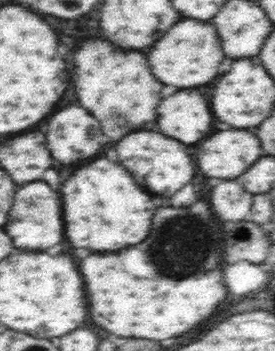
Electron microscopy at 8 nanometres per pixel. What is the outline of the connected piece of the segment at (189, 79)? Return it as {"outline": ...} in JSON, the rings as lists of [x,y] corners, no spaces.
{"outline":[[[183,19],[179,23],[175,23],[147,53],[149,61],[151,61],[151,71],[155,73],[155,77],[165,83],[165,85],[173,85],[179,89],[187,89],[187,87],[199,87],[205,83],[211,83],[219,73],[221,73],[221,63],[225,59],[223,49],[221,49],[221,41],[217,35],[215,25],[211,25],[209,21],[197,21],[197,19]]]}

